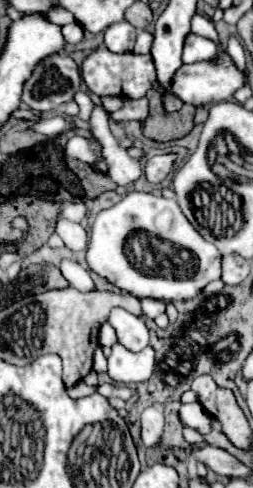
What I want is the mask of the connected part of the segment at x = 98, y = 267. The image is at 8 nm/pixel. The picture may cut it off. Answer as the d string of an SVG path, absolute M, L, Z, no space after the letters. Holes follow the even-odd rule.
M129 192L129 194L123 196L123 200L119 204L111 206L107 210L101 210L97 214L97 218L95 218L95 222L91 224L91 230L89 230L87 264L93 272L107 278L111 284L133 294L139 300L153 298L153 300L173 302L173 304L195 298L209 282L221 278L221 254L219 254L219 250L211 242L207 242L191 226L191 222L185 218L185 214L181 212L181 208L175 200L165 200L163 196L149 196L147 192ZM137 230L151 232L151 234L155 234L163 240L175 242L177 246L181 246L185 250L193 250L193 254L199 260L199 268L193 274L193 278L169 280L169 278L163 278L163 276L145 276L139 270L135 270L133 264L125 256L125 238L131 232L137 232Z

